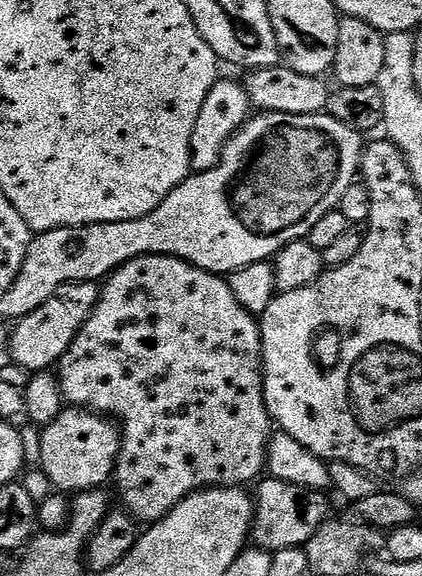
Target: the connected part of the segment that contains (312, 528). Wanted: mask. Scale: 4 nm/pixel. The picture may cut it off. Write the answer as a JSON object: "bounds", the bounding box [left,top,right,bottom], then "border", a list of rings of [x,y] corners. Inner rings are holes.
{"bounds":[251,479,330,554],"border":[[[272,479],[262,480],[257,487],[251,541],[258,549],[267,549],[272,554],[287,547],[300,549],[313,538],[315,531],[319,531],[319,527],[330,516],[329,501],[322,490],[304,489]]]}

